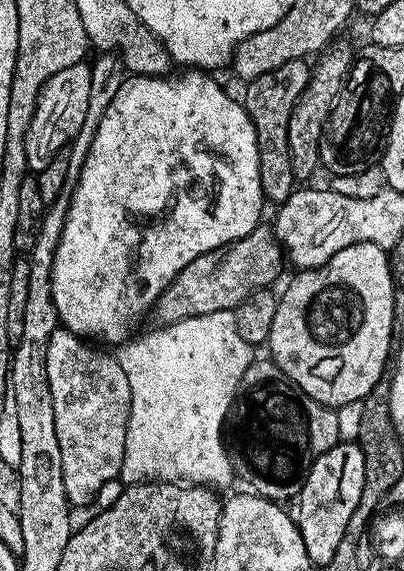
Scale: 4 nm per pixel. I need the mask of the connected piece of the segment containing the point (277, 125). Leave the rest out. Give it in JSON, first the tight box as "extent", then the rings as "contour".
{"extent":[241,58,312,204],"contour":[[[302,58],[289,60],[265,76],[257,76],[246,83],[247,91],[241,94],[243,107],[253,120],[259,145],[259,167],[261,168],[261,188],[268,203],[282,204],[297,189],[297,179],[293,176],[293,160],[289,160],[289,116],[301,96],[301,92],[311,83],[312,67]]]}

